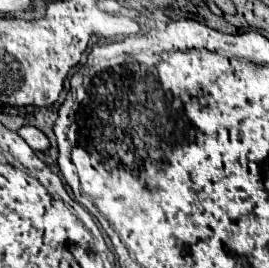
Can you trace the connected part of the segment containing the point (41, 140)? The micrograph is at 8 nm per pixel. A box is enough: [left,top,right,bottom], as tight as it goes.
[18,126,50,150]

